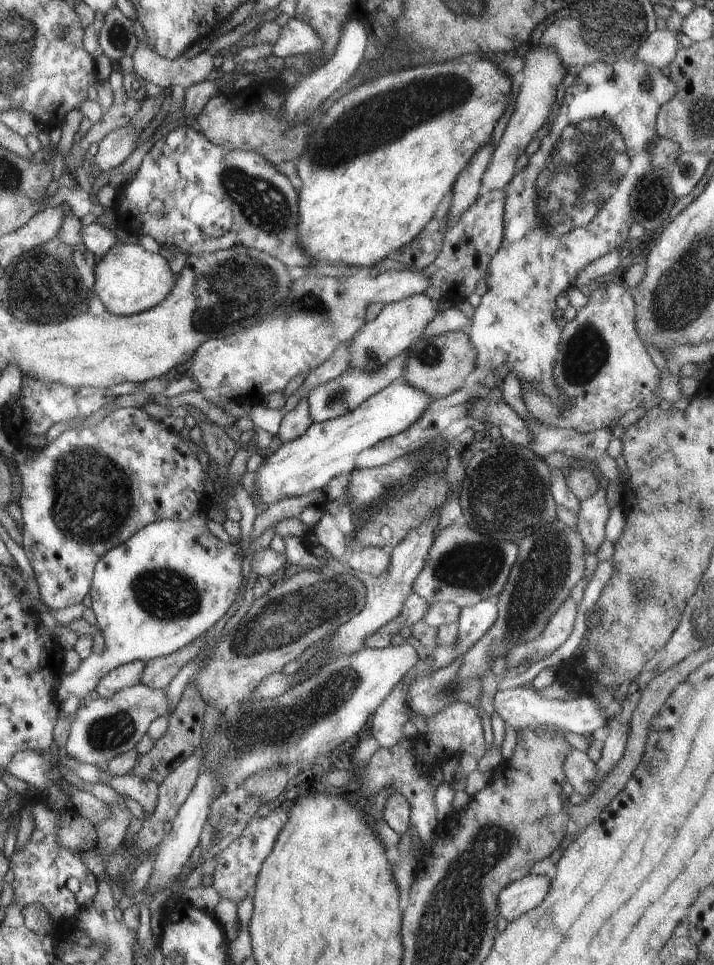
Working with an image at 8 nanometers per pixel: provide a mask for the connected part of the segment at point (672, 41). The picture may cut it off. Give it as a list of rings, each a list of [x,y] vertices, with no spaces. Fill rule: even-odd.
[[[667,28],[655,30],[648,35],[648,38],[639,46],[635,52],[635,60],[645,62],[653,68],[661,69],[670,65],[679,50],[678,33],[673,33]]]

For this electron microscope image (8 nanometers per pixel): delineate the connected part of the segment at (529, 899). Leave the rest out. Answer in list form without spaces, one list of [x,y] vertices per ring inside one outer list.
[[[527,874],[504,886],[496,900],[497,918],[502,916],[509,922],[541,904],[549,890],[550,880],[547,874]]]

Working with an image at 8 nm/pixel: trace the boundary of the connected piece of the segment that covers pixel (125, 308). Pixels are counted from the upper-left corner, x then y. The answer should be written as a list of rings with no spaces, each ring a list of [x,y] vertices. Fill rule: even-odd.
[[[113,244],[95,264],[93,272],[95,281],[90,296],[97,296],[105,311],[117,316],[138,314],[156,306],[174,284],[165,253],[147,252],[139,244]]]

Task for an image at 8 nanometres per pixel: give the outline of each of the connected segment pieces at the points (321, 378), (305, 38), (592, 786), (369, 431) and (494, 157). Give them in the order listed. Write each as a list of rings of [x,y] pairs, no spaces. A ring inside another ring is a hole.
[[[345,340],[345,342],[341,342],[339,346],[335,346],[333,354],[331,354],[323,364],[319,364],[317,368],[313,368],[313,370],[307,373],[301,386],[299,386],[299,388],[301,388],[299,402],[301,402],[301,400],[307,400],[309,394],[311,394],[311,390],[313,390],[315,386],[321,386],[321,384],[325,384],[325,382],[329,382],[329,380],[335,380],[343,370],[348,369],[349,350],[347,350],[347,344],[349,344],[349,342],[350,340]]]
[[[289,17],[287,24],[280,28],[271,52],[277,58],[297,56],[297,54],[301,56],[305,53],[321,51],[322,44],[323,40],[311,26],[299,22],[294,17]]]
[[[572,748],[564,758],[562,769],[573,791],[587,797],[596,789],[598,780],[595,763],[583,751]]]
[[[396,380],[343,416],[312,423],[303,434],[291,442],[281,444],[261,463],[255,472],[254,496],[251,500],[268,506],[284,498],[299,497],[312,490],[321,490],[339,473],[349,474],[359,452],[411,426],[429,402],[432,400],[425,396],[425,392],[407,386],[403,380]]]
[[[535,46],[525,54],[522,71],[518,78],[519,92],[515,96],[513,112],[505,126],[499,144],[493,150],[485,171],[481,174],[480,193],[491,190],[504,190],[504,186],[514,176],[514,163],[520,153],[524,152],[529,140],[536,131],[551,118],[551,103],[554,101],[555,87],[562,82],[566,70],[563,70],[557,54],[553,50]]]

